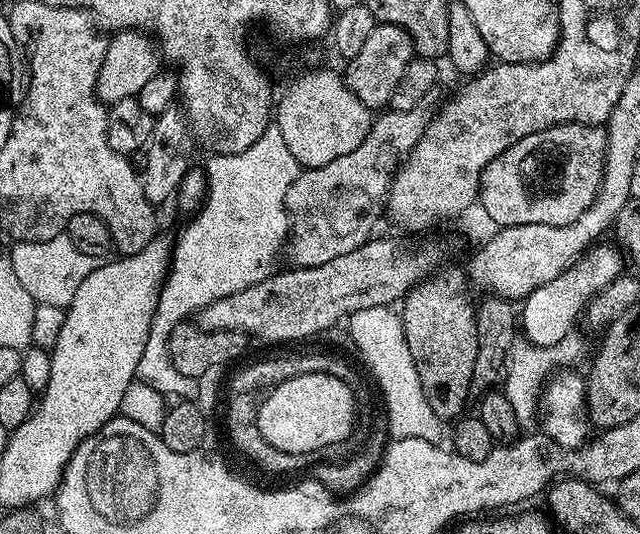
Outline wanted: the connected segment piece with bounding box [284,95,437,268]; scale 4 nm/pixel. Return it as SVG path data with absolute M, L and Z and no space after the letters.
M435 95L422 98L422 102L414 106L414 110L381 111L373 119L371 132L356 149L321 168L301 171L300 177L290 186L284 203L290 221L290 239L286 248L289 253L292 251L291 263L295 267L317 268L334 258L342 258L342 254L350 254L350 250L358 250L358 246L367 244L373 239L375 232L372 231L380 220L380 212L382 216L382 209L385 207L388 191L392 189L392 178L396 174L396 169L400 167L405 155L414 150L414 146L428 128L437 107L436 99Z

